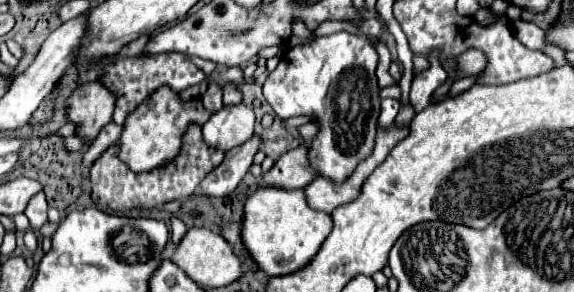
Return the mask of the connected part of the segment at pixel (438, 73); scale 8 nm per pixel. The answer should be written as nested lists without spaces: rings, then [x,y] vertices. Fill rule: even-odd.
[[[432,51],[430,57],[431,58],[428,58],[430,69],[418,73],[411,84],[410,103],[416,113],[420,113],[422,109],[426,109],[426,107],[430,105],[430,95],[432,95],[434,89],[440,87],[440,85],[446,81],[446,77],[448,77],[446,71],[444,71],[439,64],[438,51]]]

